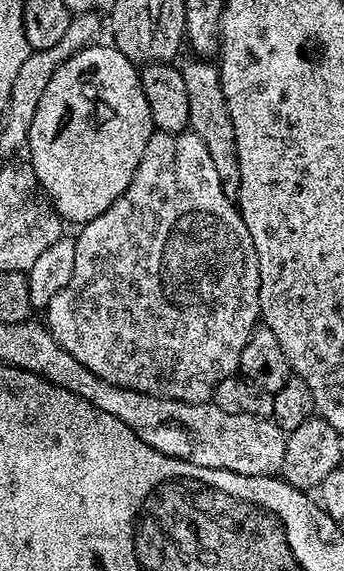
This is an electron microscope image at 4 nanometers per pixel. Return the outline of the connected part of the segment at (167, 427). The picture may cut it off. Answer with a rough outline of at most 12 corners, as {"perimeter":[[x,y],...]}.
{"perimeter":[[102,382],[98,407],[157,452],[277,476],[286,435],[266,417]]}

